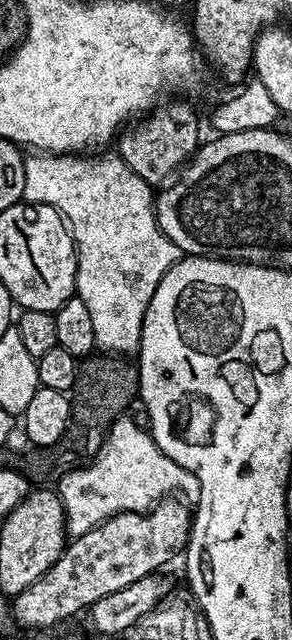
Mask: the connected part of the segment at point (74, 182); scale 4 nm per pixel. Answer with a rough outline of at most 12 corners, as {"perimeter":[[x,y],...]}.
{"perimeter":[[27,155],[97,347],[134,354],[180,253],[121,156]]}

